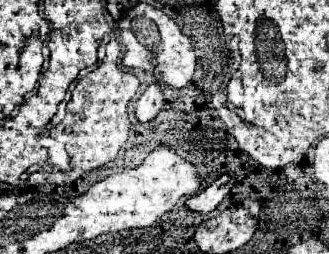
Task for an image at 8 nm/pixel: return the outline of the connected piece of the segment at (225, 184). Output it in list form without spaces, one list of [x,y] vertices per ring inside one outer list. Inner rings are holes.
[[[224,174],[220,176],[216,182],[212,182],[208,188],[204,188],[200,194],[192,196],[186,200],[186,208],[192,210],[192,212],[200,212],[200,214],[208,214],[212,212],[232,190],[234,186],[234,178]]]

